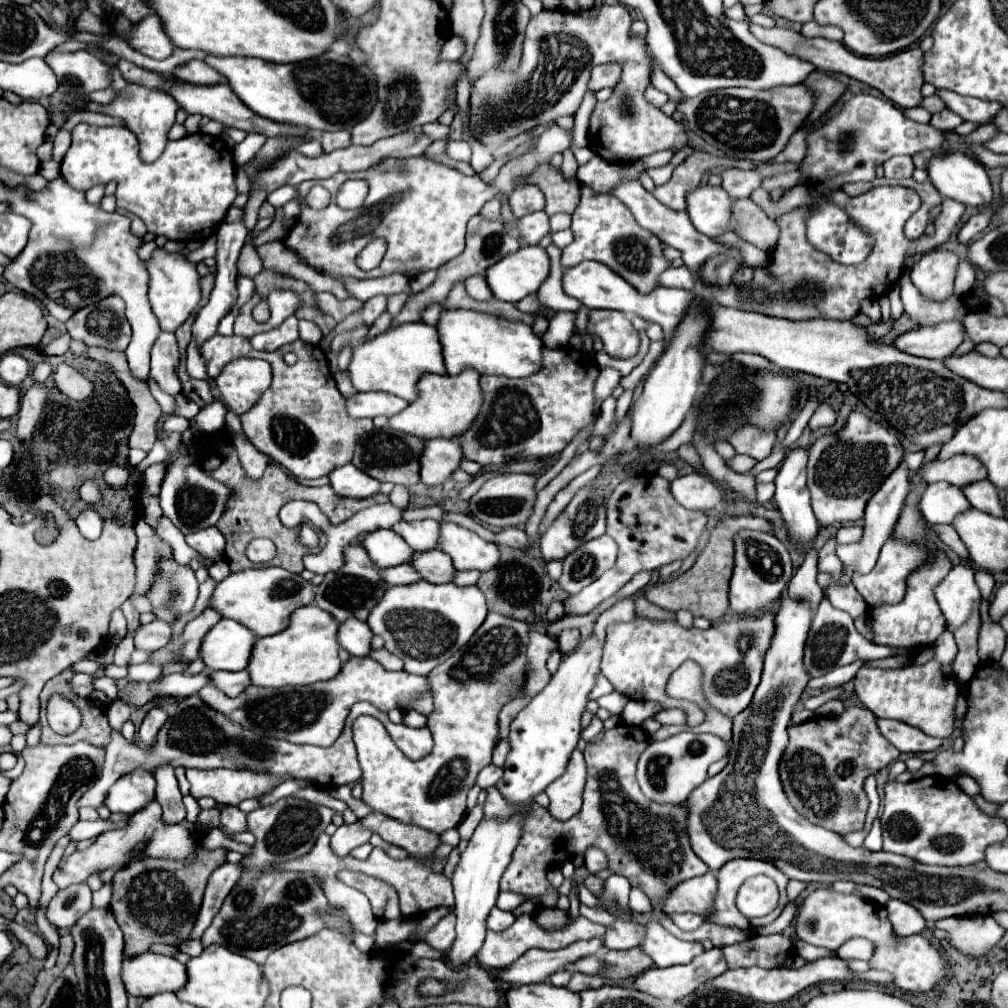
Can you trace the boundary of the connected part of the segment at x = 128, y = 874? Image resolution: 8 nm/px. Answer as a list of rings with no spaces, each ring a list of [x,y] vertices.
[[[200,848],[198,862],[192,864],[174,860],[140,860],[130,862],[122,870],[118,870],[112,878],[110,908],[120,930],[124,932],[124,956],[140,956],[158,942],[168,944],[188,940],[202,904],[206,882],[210,874],[224,862],[226,850],[208,852]]]

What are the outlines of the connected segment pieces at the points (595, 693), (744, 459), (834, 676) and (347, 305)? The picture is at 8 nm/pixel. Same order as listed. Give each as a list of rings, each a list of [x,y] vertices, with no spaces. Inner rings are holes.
[[[600,674],[596,688],[590,692],[590,700],[596,700],[596,698],[600,698],[600,696],[604,696],[604,694],[610,694],[610,692],[614,692],[614,686]]]
[[[736,454],[734,458],[728,460],[728,468],[732,468],[734,472],[740,472],[740,474],[752,470],[754,464],[756,464],[754,458],[750,458],[750,456],[740,456],[740,454]]]
[[[852,662],[852,664],[848,664],[848,666],[834,668],[834,670],[830,670],[830,672],[824,674],[824,676],[810,679],[804,693],[806,694],[806,698],[808,698],[807,692],[809,689],[826,688],[826,686],[830,686],[830,688],[844,686],[846,682],[850,682],[850,680],[856,676],[856,672],[858,672],[860,666],[862,666],[862,662]]]
[[[329,292],[316,293],[315,300],[318,310],[332,316],[336,322],[342,322],[346,316],[350,316],[362,308],[362,302],[356,298],[338,300]]]

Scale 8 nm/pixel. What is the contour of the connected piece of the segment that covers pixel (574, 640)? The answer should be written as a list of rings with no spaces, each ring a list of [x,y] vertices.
[[[564,630],[558,636],[558,650],[562,654],[572,654],[574,648],[578,646],[578,642],[580,642],[580,632],[578,630]]]

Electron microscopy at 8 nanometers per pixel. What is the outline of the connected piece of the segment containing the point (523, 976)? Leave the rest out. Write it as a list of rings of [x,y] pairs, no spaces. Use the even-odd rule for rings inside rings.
[[[578,940],[566,948],[546,952],[546,950],[528,950],[514,966],[506,968],[500,972],[502,982],[510,984],[536,984],[536,982],[546,982],[550,974],[556,970],[564,968],[566,964],[582,958],[582,956],[592,956],[602,950],[602,940]]]

